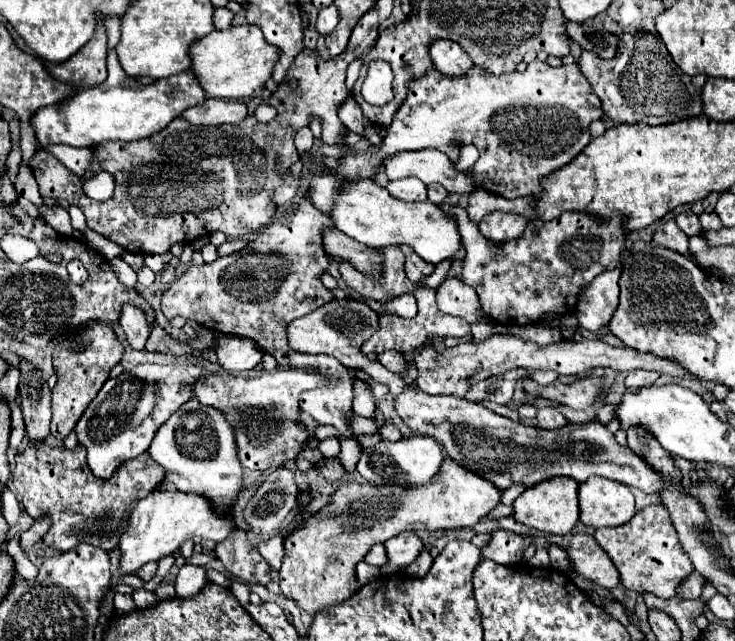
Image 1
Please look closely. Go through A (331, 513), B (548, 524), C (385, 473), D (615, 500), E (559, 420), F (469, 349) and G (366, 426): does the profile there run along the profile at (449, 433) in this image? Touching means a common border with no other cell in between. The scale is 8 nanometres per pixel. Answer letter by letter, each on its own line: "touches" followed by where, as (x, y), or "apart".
A: touches (473, 471)
B: touches (554, 478)
C: touches (428, 437)
D: touches (606, 478)
E: touches (552, 429)
F: touches (440, 394)
G: apart

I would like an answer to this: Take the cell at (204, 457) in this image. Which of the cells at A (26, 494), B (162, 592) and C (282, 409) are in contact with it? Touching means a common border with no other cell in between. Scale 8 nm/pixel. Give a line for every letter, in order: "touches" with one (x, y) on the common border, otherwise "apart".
A: touches (157, 464)
B: apart
C: touches (229, 422)

